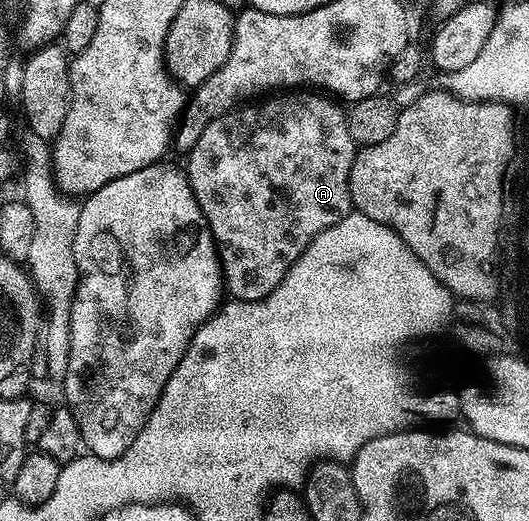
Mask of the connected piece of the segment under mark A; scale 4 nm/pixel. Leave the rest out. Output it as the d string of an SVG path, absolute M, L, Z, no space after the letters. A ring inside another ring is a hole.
M291 91L288 93L291 93L288 97L271 95L263 99L268 99L268 101L243 103L230 109L227 113L222 113L220 117L209 123L209 127L205 127L205 131L201 131L201 139L197 139L197 143L185 157L185 161L187 161L185 172L193 187L193 195L209 223L211 234L215 237L215 244L219 247L219 262L223 268L226 292L231 293L230 296L237 301L263 301L285 279L289 267L305 252L311 240L321 231L333 227L333 223L340 221L353 209L349 195L349 171L353 167L357 146L353 135L349 135L344 106L338 100L319 91Z

